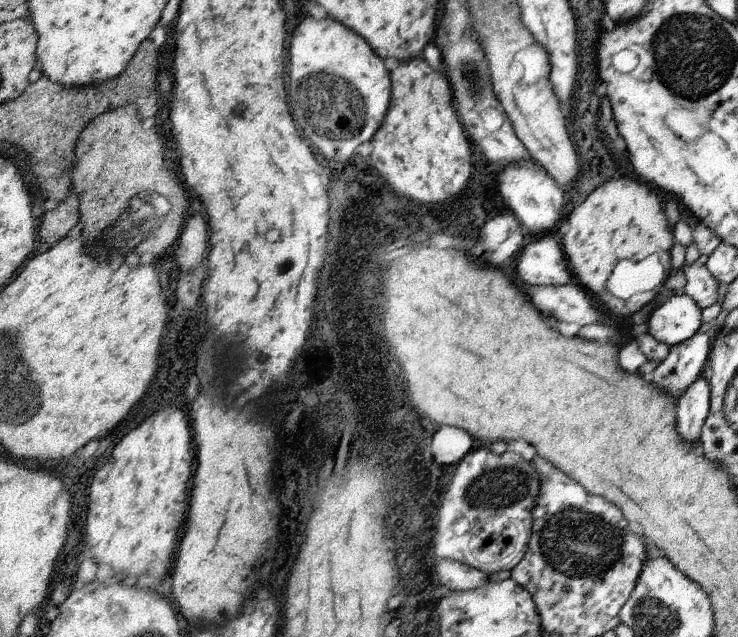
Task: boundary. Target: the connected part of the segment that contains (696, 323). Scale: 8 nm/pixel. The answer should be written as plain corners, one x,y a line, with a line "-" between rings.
689,296
669,298
663,306
653,310
645,326
641,328
645,334
651,334
657,342
675,348
687,340
691,340
701,326
701,308

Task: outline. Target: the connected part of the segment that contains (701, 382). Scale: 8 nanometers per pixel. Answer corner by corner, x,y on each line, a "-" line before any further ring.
703,374
677,400
677,408
679,408
679,436
683,436
683,442
697,446
705,418
709,414
709,384
705,382

